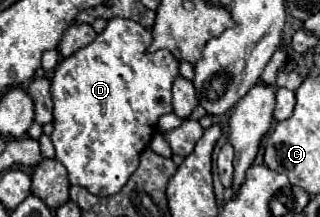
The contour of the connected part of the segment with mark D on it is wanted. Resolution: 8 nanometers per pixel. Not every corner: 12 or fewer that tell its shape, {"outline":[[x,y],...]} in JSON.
{"outline":[[114,17],[52,77],[70,185],[118,193],[180,61]]}

